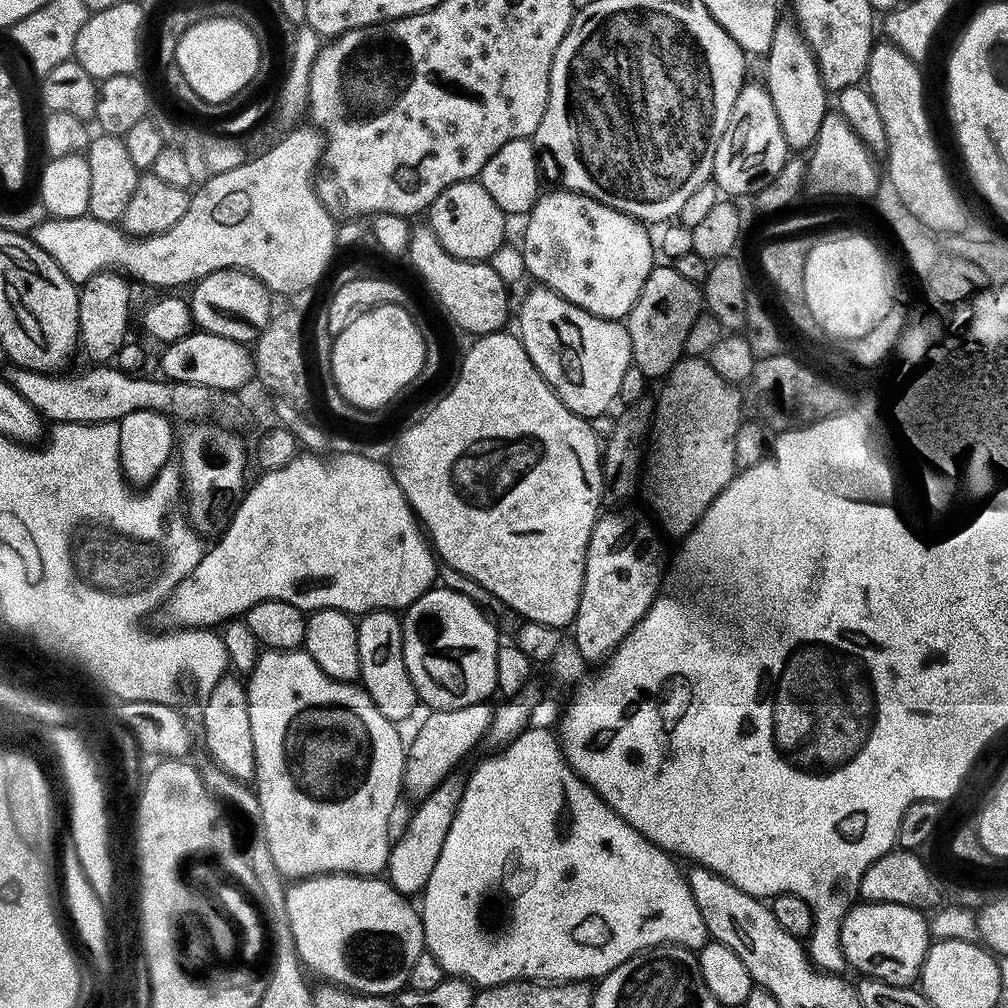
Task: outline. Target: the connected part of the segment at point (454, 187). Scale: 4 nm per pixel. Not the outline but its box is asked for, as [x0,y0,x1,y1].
[426,179,506,261]

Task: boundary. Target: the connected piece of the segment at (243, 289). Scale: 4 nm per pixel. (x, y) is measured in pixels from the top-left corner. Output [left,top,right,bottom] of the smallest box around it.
[190,268,274,345]

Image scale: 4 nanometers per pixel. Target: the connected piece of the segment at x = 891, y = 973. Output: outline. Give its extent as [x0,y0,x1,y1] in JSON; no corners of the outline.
[840,902,930,988]

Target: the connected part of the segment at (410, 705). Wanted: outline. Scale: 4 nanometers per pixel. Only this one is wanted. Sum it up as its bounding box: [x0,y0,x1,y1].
[356,610,421,725]

